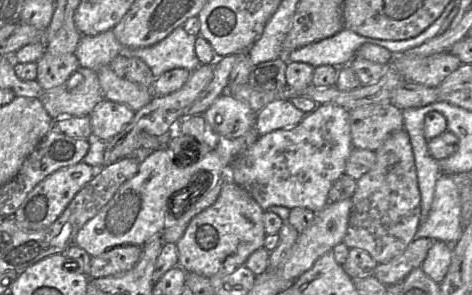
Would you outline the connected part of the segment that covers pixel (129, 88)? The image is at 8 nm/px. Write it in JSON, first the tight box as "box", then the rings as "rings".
{"box":[96,65,154,112],"rings":[[[109,65],[100,67],[96,74],[106,100],[127,105],[135,112],[147,105],[154,96],[152,89],[118,77]]]}

